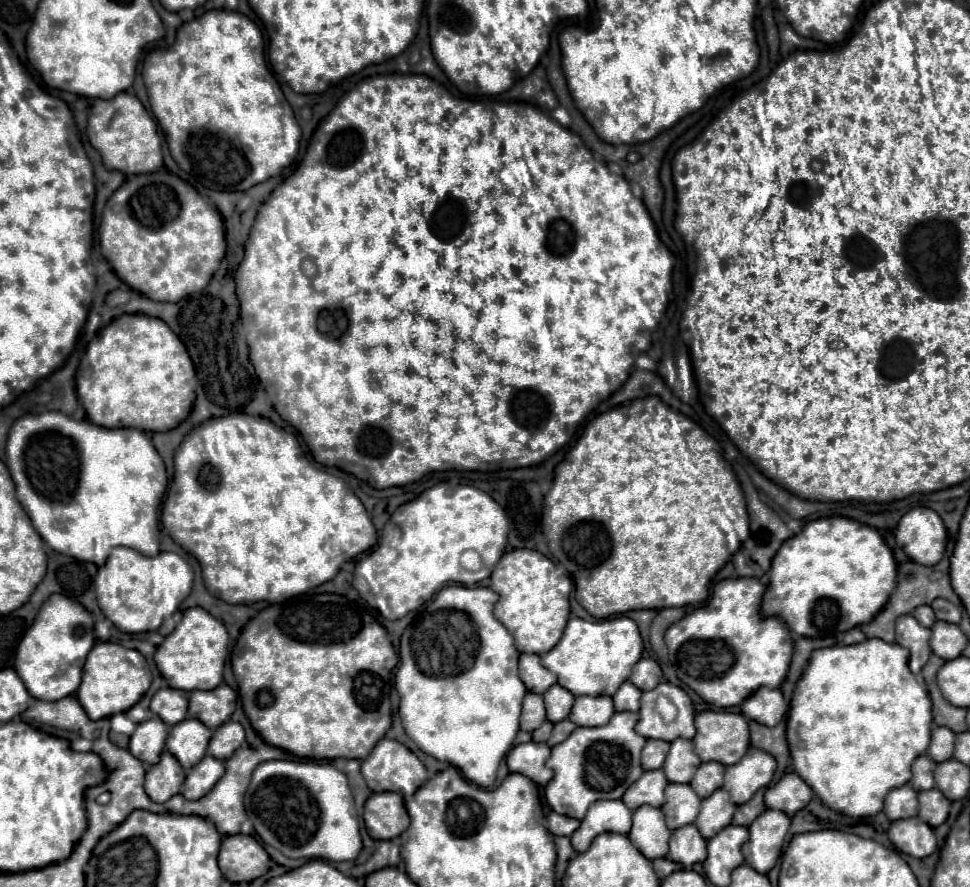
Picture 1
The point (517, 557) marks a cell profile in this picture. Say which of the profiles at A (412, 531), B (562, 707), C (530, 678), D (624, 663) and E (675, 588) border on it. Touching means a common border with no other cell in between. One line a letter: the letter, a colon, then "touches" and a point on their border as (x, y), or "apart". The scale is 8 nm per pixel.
A: touches (497, 564)
B: apart
C: touches (531, 653)
D: touches (559, 638)
E: touches (565, 571)

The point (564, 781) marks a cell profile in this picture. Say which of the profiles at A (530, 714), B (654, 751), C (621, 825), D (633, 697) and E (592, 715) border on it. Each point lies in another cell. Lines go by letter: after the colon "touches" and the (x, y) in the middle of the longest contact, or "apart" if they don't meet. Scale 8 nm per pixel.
A: apart
B: touches (640, 755)
C: touches (598, 800)
D: touches (627, 711)
E: touches (597, 726)

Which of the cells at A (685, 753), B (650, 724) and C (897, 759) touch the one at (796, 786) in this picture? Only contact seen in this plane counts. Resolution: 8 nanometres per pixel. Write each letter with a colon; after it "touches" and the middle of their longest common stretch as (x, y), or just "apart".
A: apart
B: apart
C: touches (805, 781)

